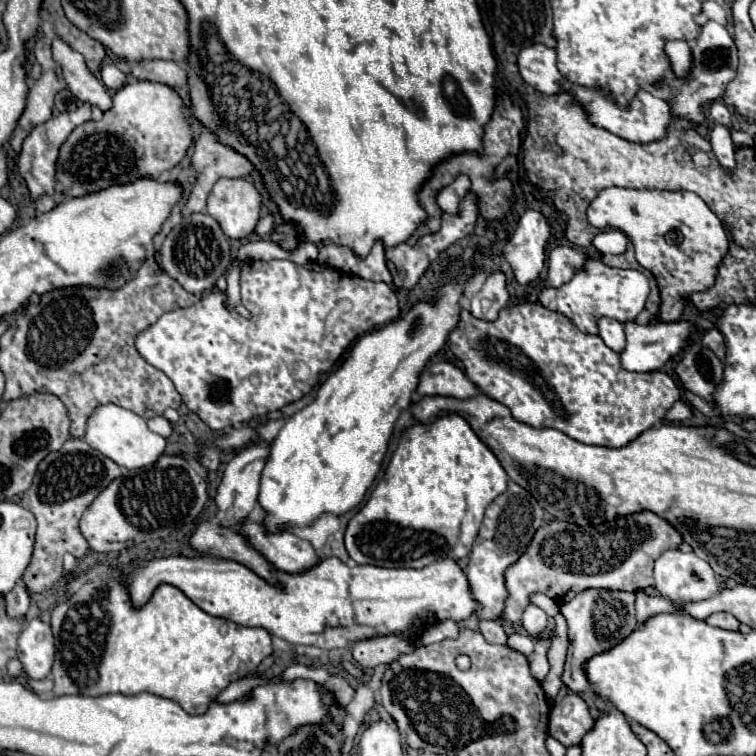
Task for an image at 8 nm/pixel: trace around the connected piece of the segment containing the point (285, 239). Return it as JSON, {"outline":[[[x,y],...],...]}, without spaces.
{"outline":[[[281,222],[279,226],[275,226],[275,230],[269,236],[275,244],[279,244],[283,250],[295,250],[301,242],[303,242],[303,234],[299,230],[297,224],[293,222]]]}

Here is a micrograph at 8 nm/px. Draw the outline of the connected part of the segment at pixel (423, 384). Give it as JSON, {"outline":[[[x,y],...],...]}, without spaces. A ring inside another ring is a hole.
{"outline":[[[439,362],[439,364],[429,364],[423,374],[421,382],[417,386],[417,392],[423,396],[453,396],[453,398],[473,398],[481,390],[469,382],[467,374],[457,368],[451,362]]]}

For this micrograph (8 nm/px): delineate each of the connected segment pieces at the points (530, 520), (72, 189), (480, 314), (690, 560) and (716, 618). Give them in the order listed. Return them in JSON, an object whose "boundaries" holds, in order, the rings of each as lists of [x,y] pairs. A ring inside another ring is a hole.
{"boundaries":[[[[511,480],[507,490],[501,496],[497,496],[485,510],[485,520],[481,524],[481,530],[469,554],[465,576],[469,580],[473,600],[479,606],[475,612],[479,618],[479,632],[485,638],[493,638],[495,644],[507,644],[507,634],[501,624],[505,598],[509,598],[509,592],[505,590],[505,570],[513,566],[521,558],[521,554],[525,554],[525,550],[529,548],[529,542],[533,540],[533,534],[543,524],[543,514],[545,512],[537,504],[537,500]]],[[[135,80],[125,84],[121,90],[113,94],[113,108],[103,114],[99,122],[85,122],[77,126],[69,138],[63,142],[59,160],[57,160],[57,182],[63,186],[63,194],[67,198],[75,198],[93,190],[103,190],[111,184],[133,182],[141,176],[159,178],[159,174],[185,156],[187,148],[193,144],[193,130],[183,116],[185,102],[177,90],[149,80]]],[[[493,272],[493,274],[485,280],[485,284],[481,286],[481,290],[473,296],[473,300],[471,300],[471,314],[477,316],[477,318],[481,318],[481,320],[495,320],[497,314],[499,314],[499,310],[505,308],[507,302],[509,302],[509,292],[507,292],[505,274],[503,274],[503,272]]],[[[665,550],[655,560],[655,588],[663,598],[669,598],[671,602],[699,602],[715,596],[721,590],[719,578],[713,574],[713,568],[701,560],[695,552],[679,552],[679,550]]],[[[725,612],[711,614],[707,618],[707,624],[717,626],[717,628],[723,628],[723,630],[739,630],[739,620],[733,618],[733,614],[725,614]]]]}

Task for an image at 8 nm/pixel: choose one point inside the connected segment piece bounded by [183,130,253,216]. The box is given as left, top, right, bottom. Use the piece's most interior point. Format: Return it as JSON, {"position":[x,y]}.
{"position":[213,160]}

